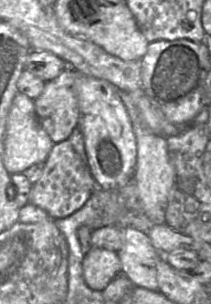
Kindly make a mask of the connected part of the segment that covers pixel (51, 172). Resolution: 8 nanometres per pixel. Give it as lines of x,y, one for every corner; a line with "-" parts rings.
66,139
51,148
40,178
32,185
29,203
47,212
52,219
62,219
82,208
94,191
95,185
86,162

